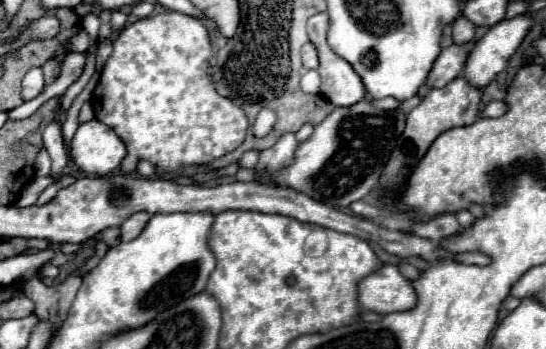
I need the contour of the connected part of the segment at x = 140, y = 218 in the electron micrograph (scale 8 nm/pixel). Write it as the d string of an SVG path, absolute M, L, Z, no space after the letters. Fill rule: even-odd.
M136 212L136 214L132 214L122 226L120 226L120 232L122 232L122 240L124 242L128 242L128 240L134 240L142 230L144 230L144 226L148 224L148 220L150 220L150 214L148 212Z

